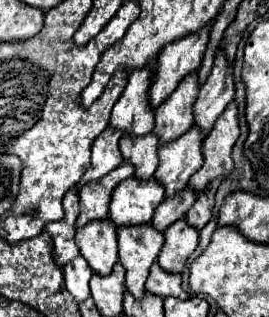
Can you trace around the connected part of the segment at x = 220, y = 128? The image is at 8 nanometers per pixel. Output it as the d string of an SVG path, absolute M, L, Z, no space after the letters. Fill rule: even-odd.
M230 101L224 113L216 119L214 129L204 141L204 165L200 171L196 171L190 177L190 187L194 191L204 191L212 179L216 177L226 177L232 171L232 147L240 135L240 125L238 125L238 105L236 101Z

